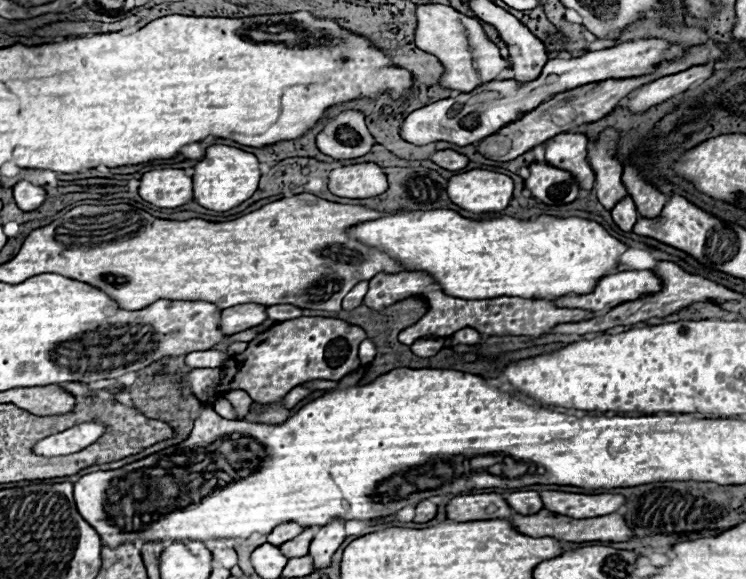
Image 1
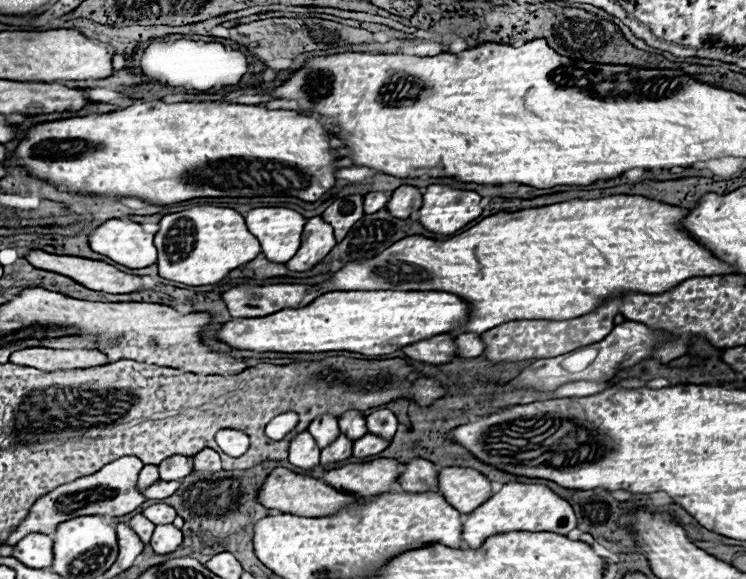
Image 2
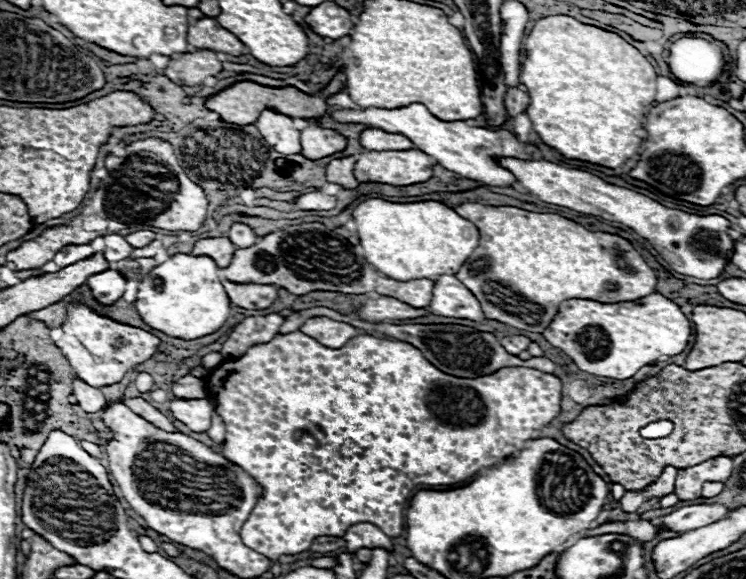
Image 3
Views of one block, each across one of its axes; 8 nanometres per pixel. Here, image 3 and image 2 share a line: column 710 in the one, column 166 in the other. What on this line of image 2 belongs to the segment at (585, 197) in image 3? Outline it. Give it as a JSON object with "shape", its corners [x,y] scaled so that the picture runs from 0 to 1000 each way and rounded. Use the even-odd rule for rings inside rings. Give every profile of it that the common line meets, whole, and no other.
{"shape":[[[260,356],[247,366],[223,370],[214,380],[214,397],[206,411],[214,435],[212,470],[223,484],[252,494],[282,494],[300,484],[314,463],[338,453],[351,432],[343,408],[327,387],[327,377],[311,359]]]}

